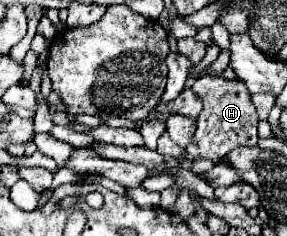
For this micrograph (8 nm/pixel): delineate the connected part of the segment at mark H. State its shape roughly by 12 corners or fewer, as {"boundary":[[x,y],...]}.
{"boundary":[[202,76],[204,110],[186,152],[220,164],[256,146],[258,114],[242,80]]}

